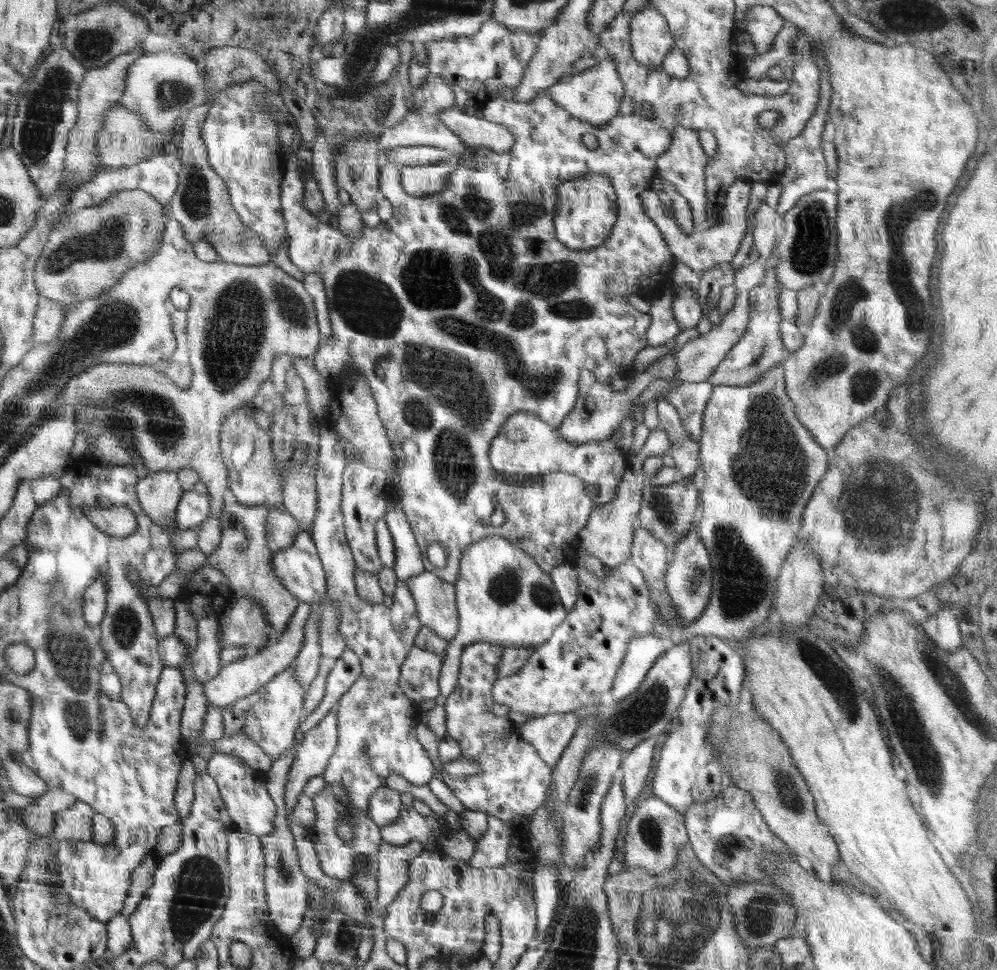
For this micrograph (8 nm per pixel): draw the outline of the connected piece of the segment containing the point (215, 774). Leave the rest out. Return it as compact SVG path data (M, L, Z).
M213 752L207 763L208 774L217 782L226 810L237 827L256 836L270 834L275 827L276 805L266 789L266 783L256 776L256 769L235 754L222 752Z

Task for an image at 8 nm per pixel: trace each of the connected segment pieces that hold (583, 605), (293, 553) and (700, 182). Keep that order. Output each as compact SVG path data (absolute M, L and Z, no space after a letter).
M626 561L618 568L608 568L609 574L601 579L588 572L583 563L577 568L578 594L575 607L568 612L565 619L554 629L552 636L534 648L526 664L512 676L499 678L492 687L495 704L506 704L509 712L520 714L532 713L533 717L566 713L600 703L603 692L613 687L618 669L626 656L628 642L635 636L653 633L657 613L649 599L649 587L643 579L642 572L634 564Z
M300 531L292 546L273 553L272 571L300 603L317 602L327 592L326 573L311 533Z
M674 122L677 127L673 131L672 142L668 150L664 151L657 159L655 159L656 174L660 175L663 180L668 180L674 185L680 196L684 196L690 205L694 224L704 221L706 187L704 168L708 164L708 156L704 152L699 139L699 131L683 127L679 122Z

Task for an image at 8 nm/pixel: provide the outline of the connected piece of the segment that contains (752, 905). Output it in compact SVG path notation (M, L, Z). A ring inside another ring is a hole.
M754 882L727 887L727 900L739 938L750 950L772 948L777 941L789 938L795 931L796 910L786 902L776 885Z

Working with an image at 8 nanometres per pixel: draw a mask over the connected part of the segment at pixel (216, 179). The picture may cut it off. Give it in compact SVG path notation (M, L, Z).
M208 105L191 108L183 116L182 138L179 143L179 159L182 169L179 183L167 206L169 217L176 219L188 242L194 244L209 240L215 247L218 259L239 265L263 265L270 261L265 244L241 220L231 205L226 183L209 165L207 150L203 141L202 125L207 118Z

